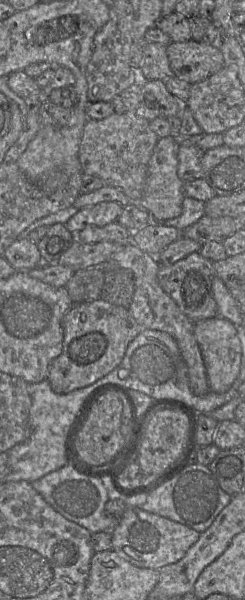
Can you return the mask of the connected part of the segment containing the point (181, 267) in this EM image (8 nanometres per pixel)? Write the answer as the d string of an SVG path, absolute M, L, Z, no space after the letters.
M199 252L171 265L160 265L157 278L161 288L175 301L180 310L193 322L218 316L218 308L212 292L213 262Z

